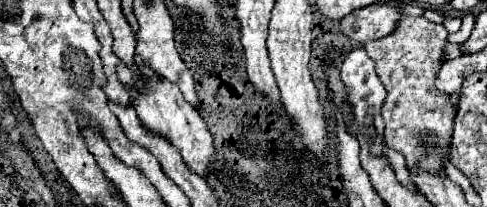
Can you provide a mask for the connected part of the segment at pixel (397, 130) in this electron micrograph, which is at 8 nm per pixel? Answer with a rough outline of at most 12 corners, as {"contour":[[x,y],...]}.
{"contour":[[405,16],[365,44],[407,170],[449,162],[457,108],[435,88],[443,24]]}

